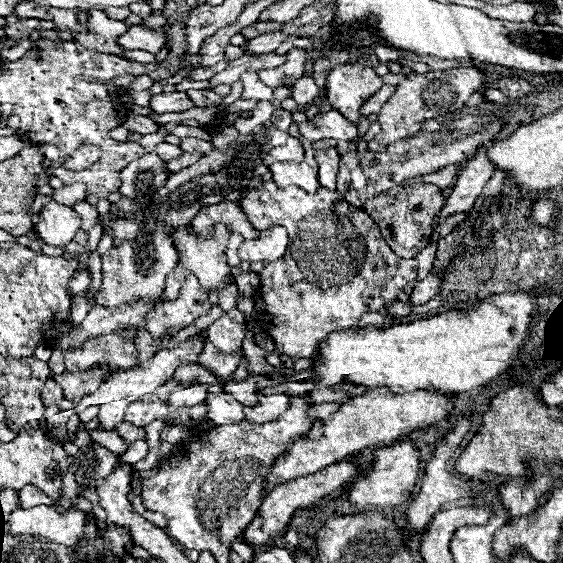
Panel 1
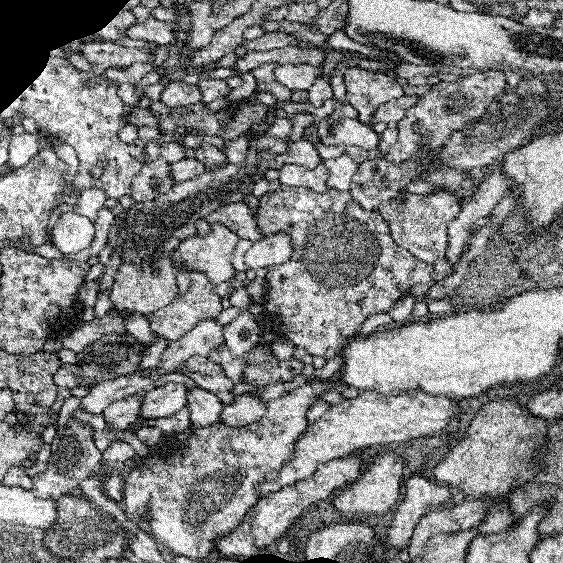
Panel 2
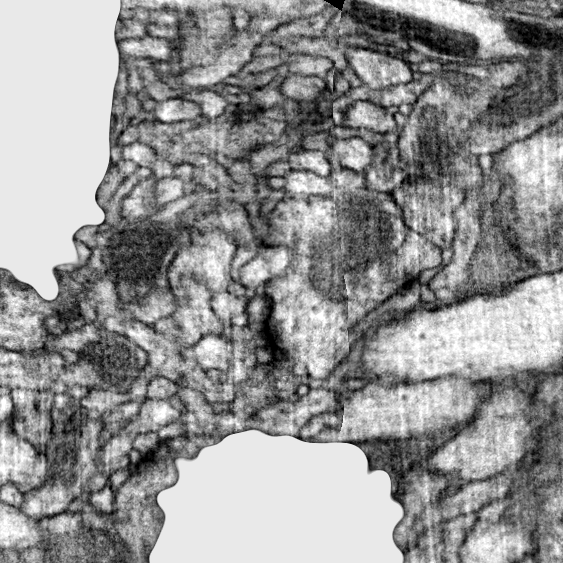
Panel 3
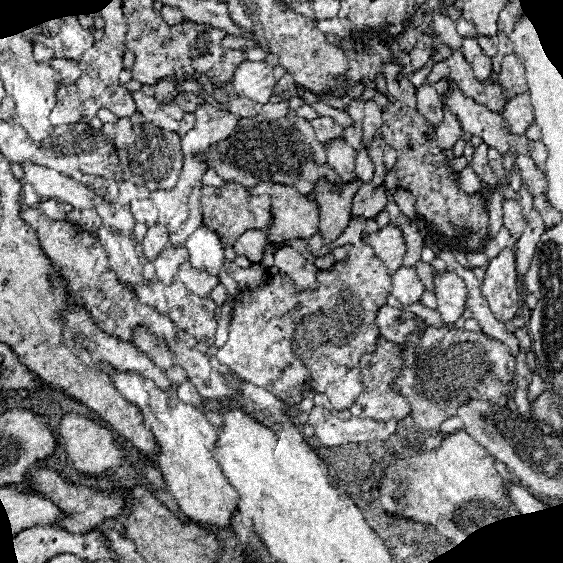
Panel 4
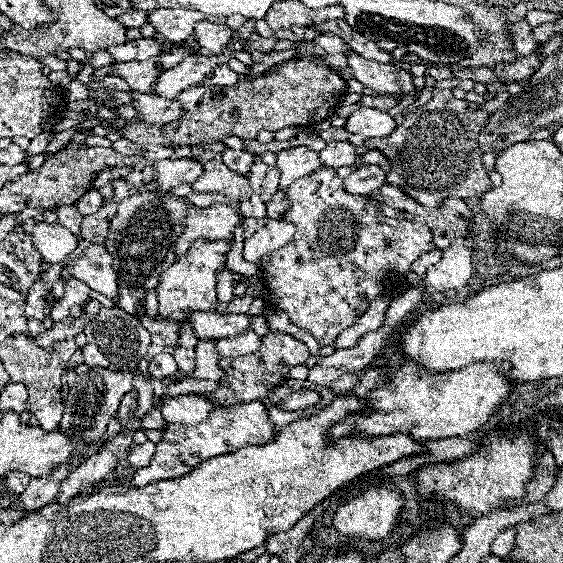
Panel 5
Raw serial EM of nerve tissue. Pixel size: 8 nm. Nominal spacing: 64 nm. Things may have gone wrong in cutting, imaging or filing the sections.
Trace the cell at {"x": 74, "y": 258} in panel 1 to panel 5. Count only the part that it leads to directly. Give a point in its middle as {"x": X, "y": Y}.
{"x": 4, "y": 282}

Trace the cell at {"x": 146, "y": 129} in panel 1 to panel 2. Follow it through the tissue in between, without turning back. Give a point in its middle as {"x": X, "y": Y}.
{"x": 142, "y": 118}

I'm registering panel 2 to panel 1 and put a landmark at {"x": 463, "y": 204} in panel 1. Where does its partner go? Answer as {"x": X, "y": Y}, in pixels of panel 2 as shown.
{"x": 482, "y": 209}

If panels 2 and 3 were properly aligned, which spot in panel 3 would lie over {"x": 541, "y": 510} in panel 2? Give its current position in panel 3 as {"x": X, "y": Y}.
{"x": 546, "y": 490}

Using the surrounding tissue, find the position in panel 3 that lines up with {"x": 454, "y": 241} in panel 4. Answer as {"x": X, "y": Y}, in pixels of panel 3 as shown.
{"x": 318, "y": 124}

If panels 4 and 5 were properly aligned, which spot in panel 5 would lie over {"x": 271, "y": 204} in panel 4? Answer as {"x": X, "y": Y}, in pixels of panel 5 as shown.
{"x": 199, "y": 247}

